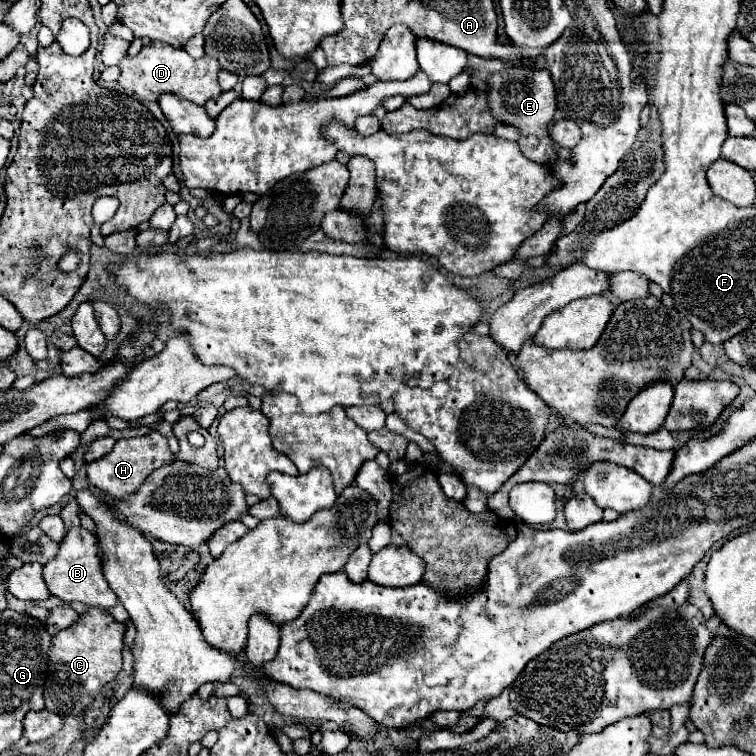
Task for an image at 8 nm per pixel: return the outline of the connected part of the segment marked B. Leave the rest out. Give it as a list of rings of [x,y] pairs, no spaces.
[[[76,526],[66,532],[66,536],[60,542],[60,550],[56,558],[44,564],[42,570],[44,582],[52,596],[64,600],[64,602],[82,602],[86,606],[100,606],[100,608],[112,608],[118,598],[108,586],[104,574],[102,574],[102,560],[100,560],[100,546],[98,538],[90,534],[86,528]]]

